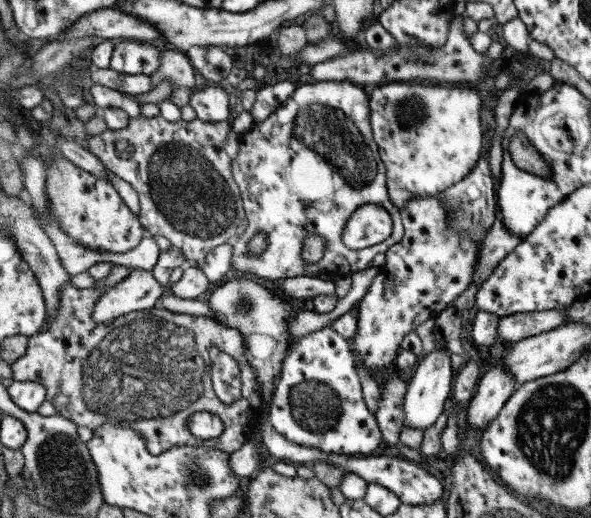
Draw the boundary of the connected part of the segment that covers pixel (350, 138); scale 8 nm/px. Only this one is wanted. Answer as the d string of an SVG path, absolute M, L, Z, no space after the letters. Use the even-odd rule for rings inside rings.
M318 81L315 84L304 84L296 88L295 93L277 110L273 111L273 114L265 121L254 122L252 128L245 134L238 135L239 138L239 152L236 159L231 160L231 173L233 173L233 181L235 181L238 189L240 190L240 195L242 198L242 204L246 213L246 218L248 219L248 225L243 233L243 236L237 238L237 242L233 245L233 256L231 256L231 266L236 269L241 274L255 273L259 277L265 277L265 279L285 279L287 277L297 277L297 276L316 276L318 277L321 273L326 273L333 278L341 277L351 277L352 274L360 272L363 269L367 269L372 266L373 257L377 253L386 253L391 247L397 245L404 236L404 225L402 224L400 218L400 209L392 204L389 198L389 193L387 193L386 185L386 172L387 168L383 165L381 157L379 154L379 149L373 139L373 133L371 129L370 119L370 96L365 94L365 90L360 85L353 84L348 81ZM364 203L374 203L380 205L389 213L392 217L392 234L387 237L382 243L367 247L366 249L359 250L347 250L345 249L345 244L343 244L342 233L351 214L360 205ZM256 233L266 233L267 238L267 249L259 255L259 257L251 257L247 255L247 242ZM311 234L317 234L323 236L325 241L323 245L323 258L317 260L315 264L307 264L303 262L303 247L305 247L304 239Z

